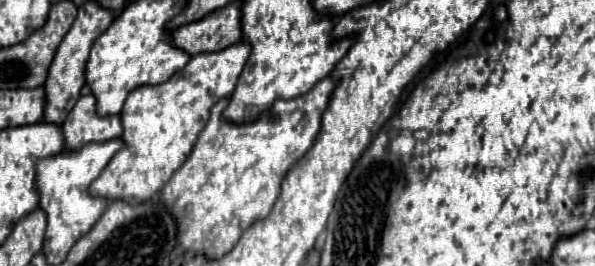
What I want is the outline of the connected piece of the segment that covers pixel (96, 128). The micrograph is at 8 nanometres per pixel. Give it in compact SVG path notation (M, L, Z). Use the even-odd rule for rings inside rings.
M82 96L68 118L62 122L62 136L66 136L66 148L82 148L82 144L114 140L122 136L120 116L98 118L94 96Z

